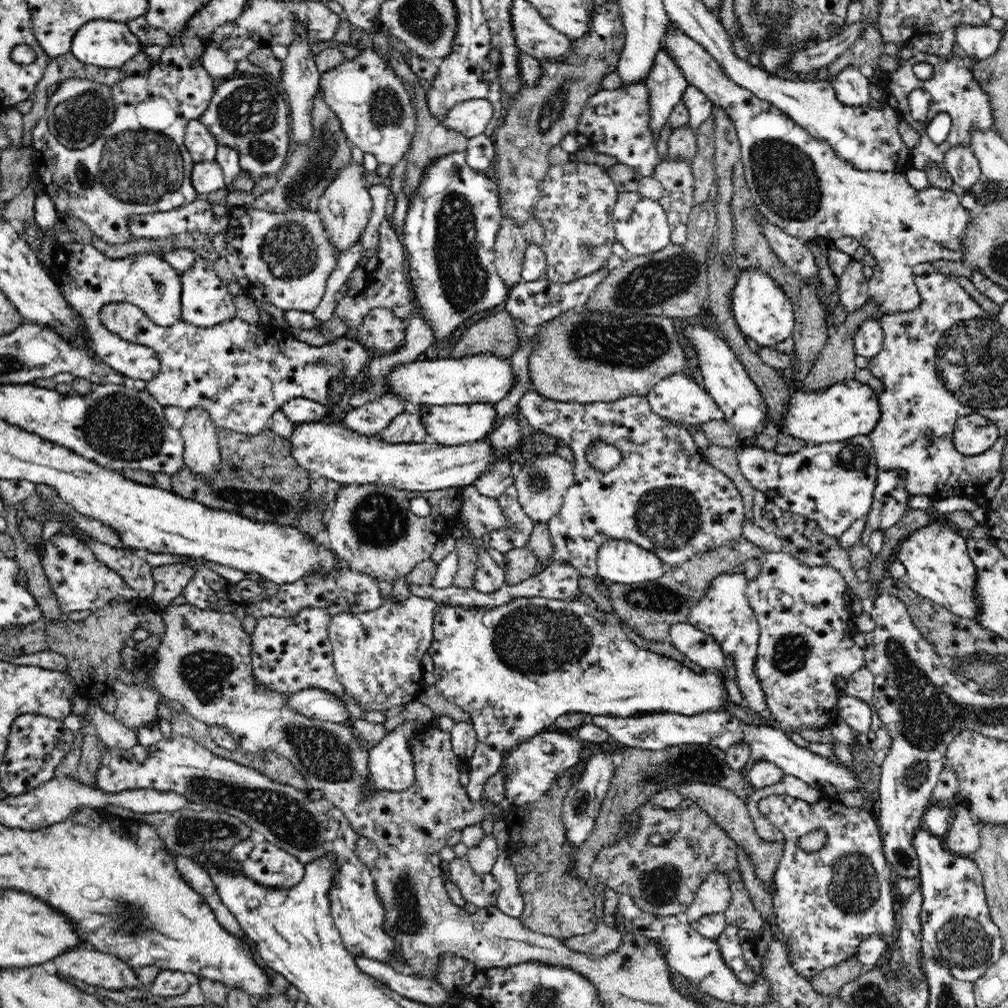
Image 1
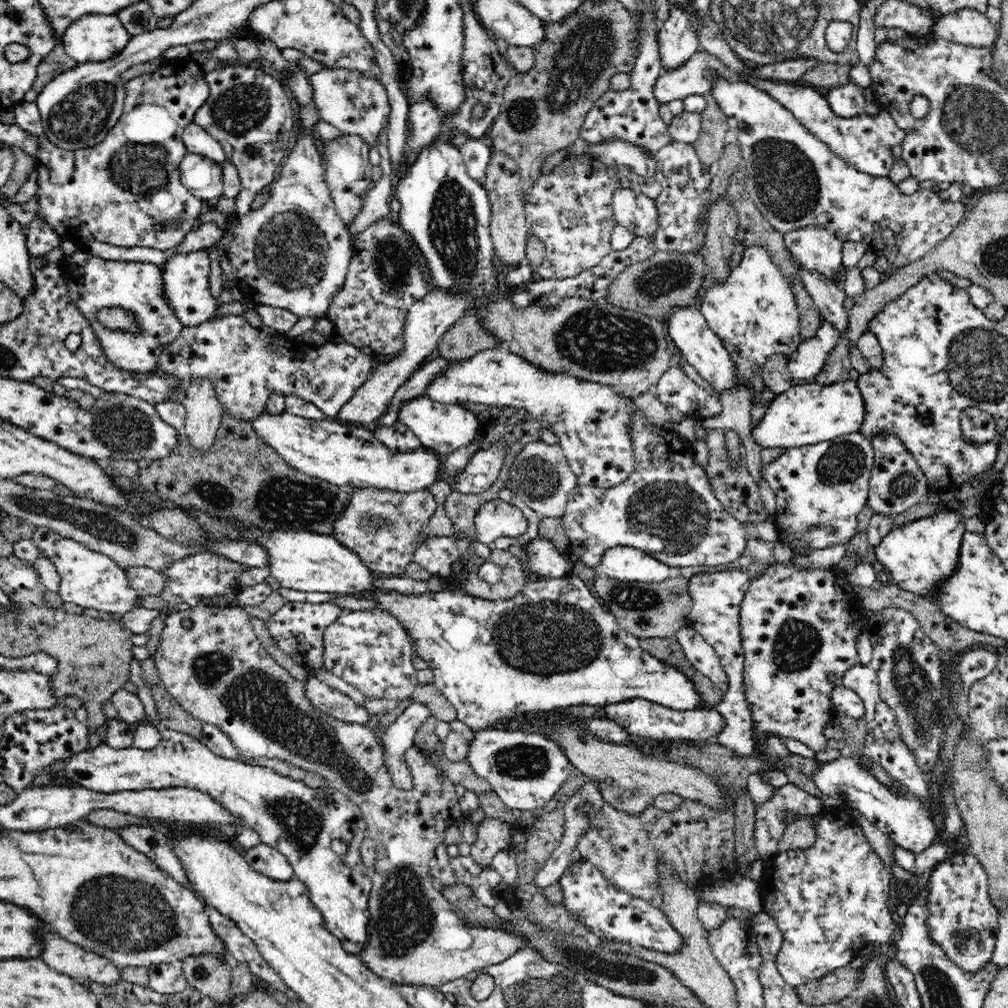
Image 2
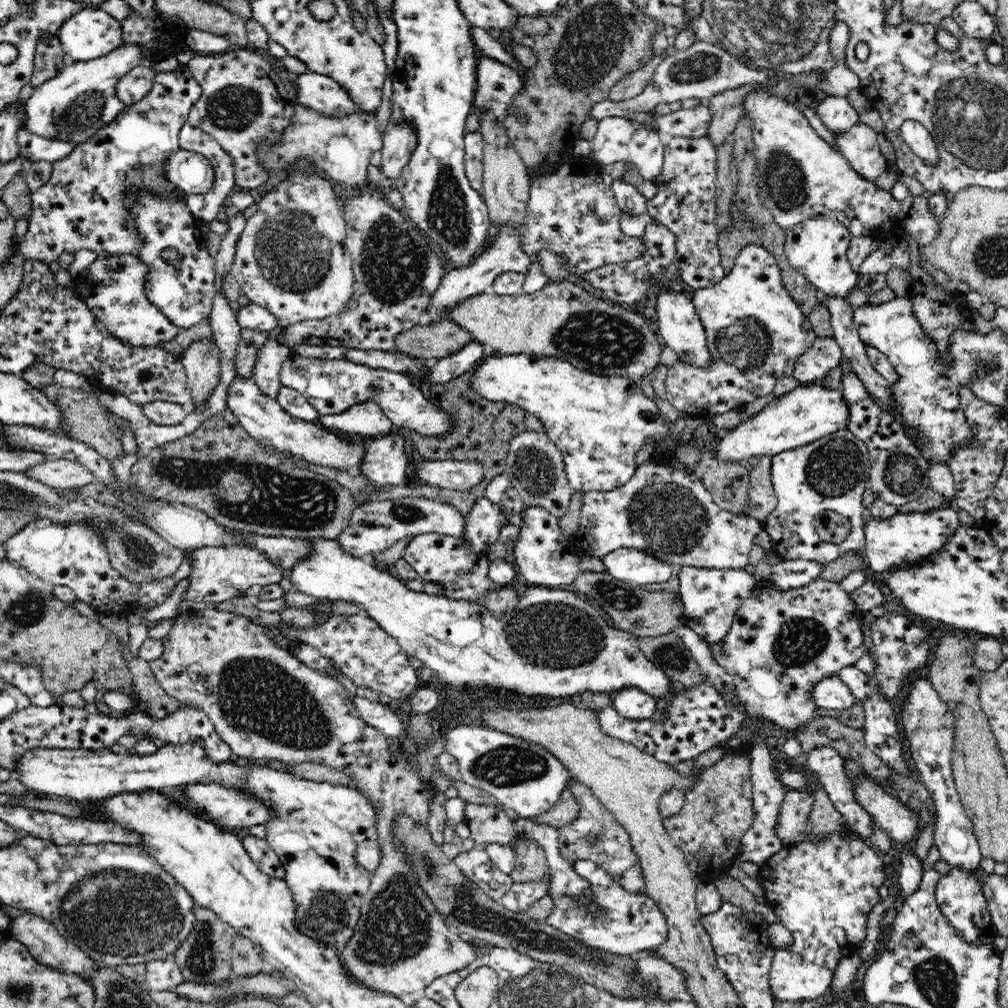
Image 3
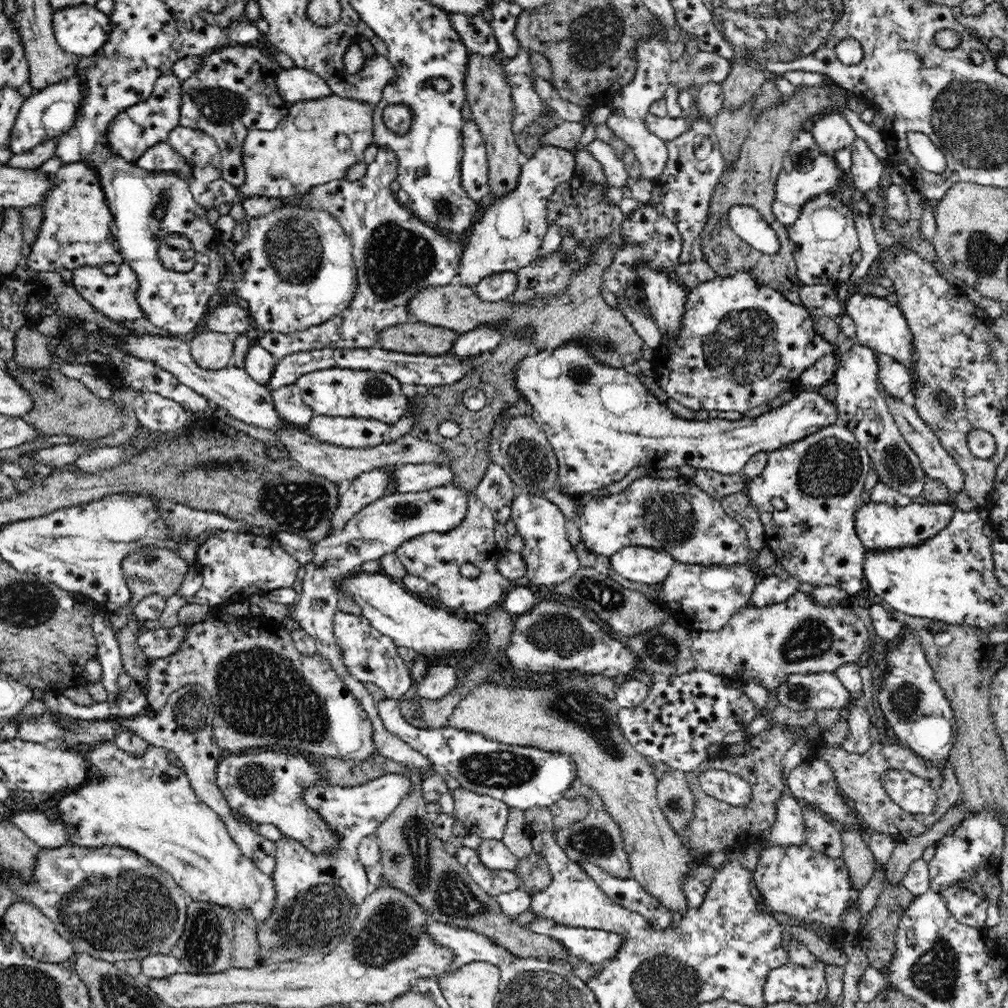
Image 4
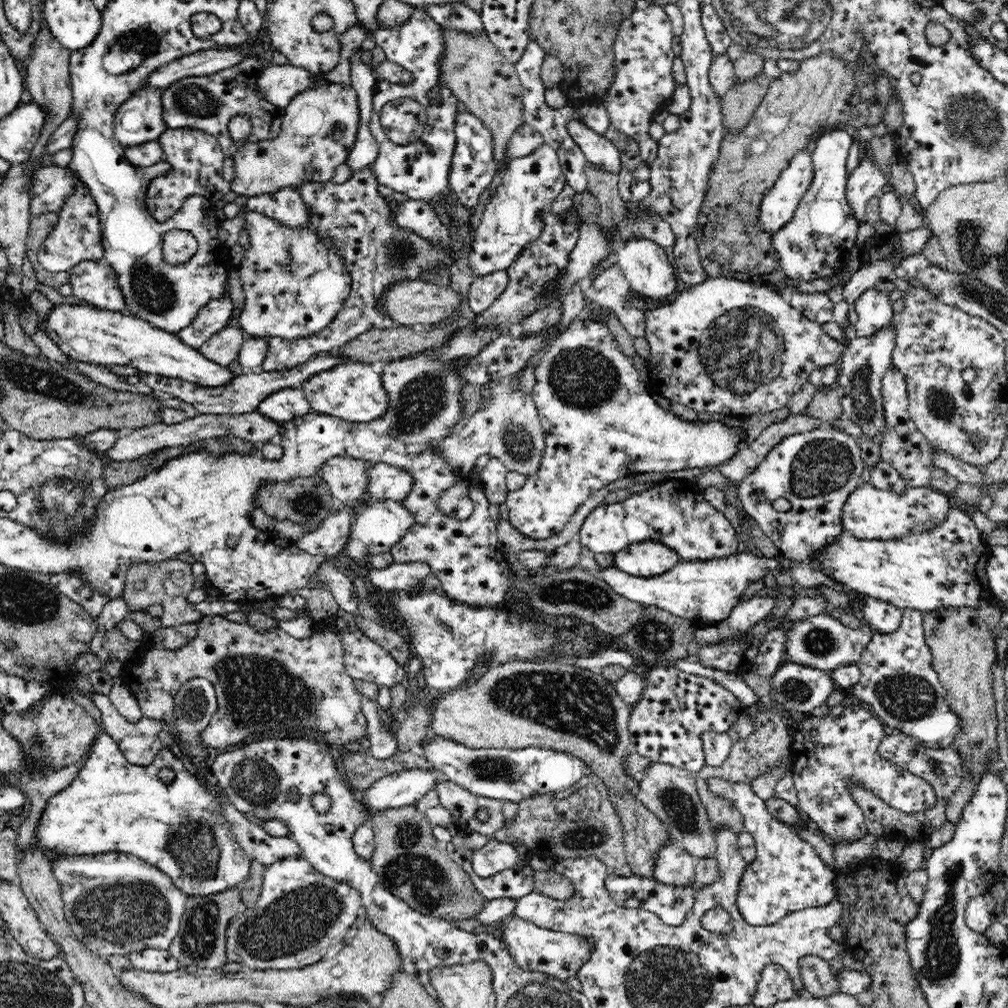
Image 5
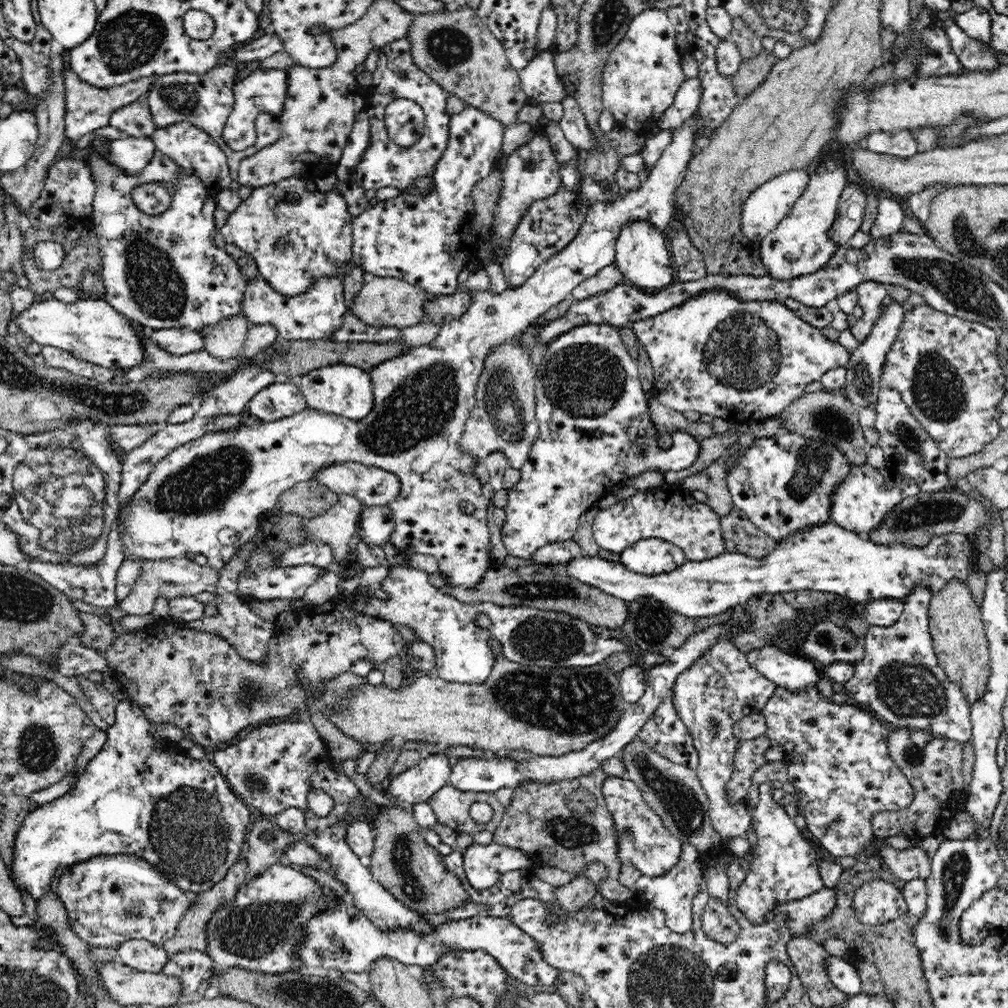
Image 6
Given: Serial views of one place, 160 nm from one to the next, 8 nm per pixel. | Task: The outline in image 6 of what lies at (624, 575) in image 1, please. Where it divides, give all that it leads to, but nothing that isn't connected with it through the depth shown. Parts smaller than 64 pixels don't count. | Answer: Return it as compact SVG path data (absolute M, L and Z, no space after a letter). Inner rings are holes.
M659 538L636 541L622 551L620 557L619 563L627 570L644 575L670 573L687 562L684 552L678 546Z

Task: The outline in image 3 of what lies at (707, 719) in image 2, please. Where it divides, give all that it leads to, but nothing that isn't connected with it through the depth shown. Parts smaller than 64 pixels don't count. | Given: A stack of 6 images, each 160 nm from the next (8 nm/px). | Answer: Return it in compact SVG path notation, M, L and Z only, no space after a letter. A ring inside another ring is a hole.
M626 689L617 693L612 698L612 706L624 718L635 721L654 718L658 714L661 703L638 689Z

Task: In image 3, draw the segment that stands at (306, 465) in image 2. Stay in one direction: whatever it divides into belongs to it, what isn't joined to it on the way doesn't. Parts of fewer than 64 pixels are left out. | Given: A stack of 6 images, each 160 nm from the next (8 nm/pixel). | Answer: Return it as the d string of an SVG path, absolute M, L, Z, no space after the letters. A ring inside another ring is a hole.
M238 376L227 390L227 407L238 418L242 428L249 435L264 443L265 445L278 448L278 451L286 450L310 464L322 464L328 468L338 468L335 472L344 471L348 474L361 474L361 464L365 460L364 444L362 442L350 442L344 440L344 437L336 436L334 432L326 432L320 428L320 424L312 424L312 421L306 421L300 417L294 417L288 413L279 402L264 394L260 387L250 378L241 378ZM350 468L360 468L360 470L350 470Z

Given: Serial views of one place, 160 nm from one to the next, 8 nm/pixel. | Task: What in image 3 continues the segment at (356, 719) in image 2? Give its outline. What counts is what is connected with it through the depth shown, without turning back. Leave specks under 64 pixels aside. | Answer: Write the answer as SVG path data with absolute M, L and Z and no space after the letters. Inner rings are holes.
M352 697L354 708L358 710L358 716L366 722L366 724L382 731L386 736L392 738L402 738L406 732L406 724L387 704L378 704L361 697Z

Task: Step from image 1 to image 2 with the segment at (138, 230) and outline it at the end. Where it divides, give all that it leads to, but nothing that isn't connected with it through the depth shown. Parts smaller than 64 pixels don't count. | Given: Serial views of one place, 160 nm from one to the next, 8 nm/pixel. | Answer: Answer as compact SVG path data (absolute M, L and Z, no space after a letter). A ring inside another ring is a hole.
M289 62L289 66L286 71L283 71L282 74L277 75L282 77L281 80L285 83L288 82L290 86L290 92L294 92L293 96L296 96L296 100L300 104L300 120L302 120L302 134L298 136L296 146L290 154L288 154L288 159L286 160L284 166L282 166L282 172L280 177L275 179L273 183L268 187L269 197L266 199L266 203L259 209L251 211L247 216L241 217L239 220L235 220L236 216L230 215L229 224L235 224L235 227L232 230L232 242L230 242L230 248L228 248L228 258L230 259L230 265L232 265L232 274L235 280L235 286L239 288L241 293L244 296L244 300L254 305L268 305L272 307L284 308L289 310L292 314L296 314L297 318L312 318L312 316L320 317L325 314L328 310L334 296L338 294L338 290L341 290L344 280L346 280L346 272L348 270L350 258L352 258L353 250L352 243L350 240L350 227L346 227L345 223L342 221L342 218L339 217L338 212L335 210L334 202L332 201L332 195L330 195L330 187L326 185L326 179L324 178L324 168L322 160L320 160L320 148L316 148L314 144L314 138L312 134L315 134L316 138L316 128L315 126L322 122L320 119L320 114L318 113L318 108L314 108L314 89L312 89L312 84L310 82L310 75L306 75L306 72L302 71L302 68L298 67L298 64L295 62Z

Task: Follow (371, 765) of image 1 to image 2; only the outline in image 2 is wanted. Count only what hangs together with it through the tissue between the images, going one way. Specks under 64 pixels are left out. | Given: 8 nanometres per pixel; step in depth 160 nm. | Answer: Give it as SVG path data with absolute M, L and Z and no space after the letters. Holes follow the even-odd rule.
M413 702L392 725L379 732L386 769L390 771L392 783L402 790L410 790L413 787L411 770L404 762L403 754L414 746L415 734L430 715L430 709L426 704Z

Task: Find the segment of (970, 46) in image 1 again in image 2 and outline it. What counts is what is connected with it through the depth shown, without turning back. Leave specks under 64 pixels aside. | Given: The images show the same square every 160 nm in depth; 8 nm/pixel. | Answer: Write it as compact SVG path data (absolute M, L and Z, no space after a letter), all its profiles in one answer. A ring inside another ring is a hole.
M970 8L940 16L931 33L958 44L980 48L992 48L997 37L996 25L985 13Z

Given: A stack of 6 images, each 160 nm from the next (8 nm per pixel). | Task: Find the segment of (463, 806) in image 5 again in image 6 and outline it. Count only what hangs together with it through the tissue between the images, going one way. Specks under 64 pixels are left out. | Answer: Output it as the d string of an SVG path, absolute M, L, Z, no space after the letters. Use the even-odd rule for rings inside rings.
M450 784L442 786L427 803L434 811L437 822L457 834L467 832L473 836L484 831L493 832L505 811L496 793L471 793L458 790ZM476 802L488 803L493 808L493 817L487 823L476 823L470 816L470 807Z

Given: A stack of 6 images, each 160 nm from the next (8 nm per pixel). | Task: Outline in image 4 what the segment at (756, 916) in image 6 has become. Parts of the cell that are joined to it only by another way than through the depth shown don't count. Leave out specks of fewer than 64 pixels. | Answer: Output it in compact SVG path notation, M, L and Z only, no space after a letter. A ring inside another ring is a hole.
M725 770L701 772L699 781L706 794L722 799L722 802L729 802L732 806L744 806L746 800L751 798L750 783ZM806 843L796 846L772 845L764 847L759 853L759 861L756 870L752 873L753 883L759 888L761 899L758 902L760 910L777 916L778 912L784 912L788 916L796 916L798 920L806 922L805 928L820 930L820 928L840 928L844 920L846 909L852 908L857 903L860 890L852 886L849 870L843 857L830 858L830 855L821 853L809 847Z

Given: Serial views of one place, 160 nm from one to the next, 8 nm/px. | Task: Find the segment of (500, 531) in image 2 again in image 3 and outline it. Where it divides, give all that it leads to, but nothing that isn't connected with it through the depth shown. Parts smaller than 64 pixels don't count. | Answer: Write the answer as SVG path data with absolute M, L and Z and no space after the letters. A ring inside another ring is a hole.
M485 496L479 498L465 516L465 542L445 534L426 533L412 537L404 548L403 560L418 573L422 581L439 584L448 599L470 600L483 603L487 593L500 588L490 578L486 564L487 549L499 540L500 529L505 525L507 516L501 508Z

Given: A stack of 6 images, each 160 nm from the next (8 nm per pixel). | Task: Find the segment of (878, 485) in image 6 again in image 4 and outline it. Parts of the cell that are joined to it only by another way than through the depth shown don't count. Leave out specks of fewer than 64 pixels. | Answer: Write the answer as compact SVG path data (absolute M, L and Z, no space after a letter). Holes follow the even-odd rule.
M870 498L864 500L854 519L857 535L866 550L882 552L882 550L905 549L908 546L920 546L936 536L953 520L956 508L950 502L924 503L913 500L906 506L892 506L886 503L876 503Z

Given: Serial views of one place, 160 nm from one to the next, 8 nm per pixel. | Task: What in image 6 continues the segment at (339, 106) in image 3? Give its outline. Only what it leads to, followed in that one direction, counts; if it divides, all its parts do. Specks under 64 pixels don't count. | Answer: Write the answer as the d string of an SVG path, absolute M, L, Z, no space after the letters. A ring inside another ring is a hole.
M258 69L247 78L237 81L234 86L234 99L232 113L227 119L223 129L223 140L234 151L244 151L254 146L257 141L254 122L261 113L281 113L287 98L289 89L288 70Z

